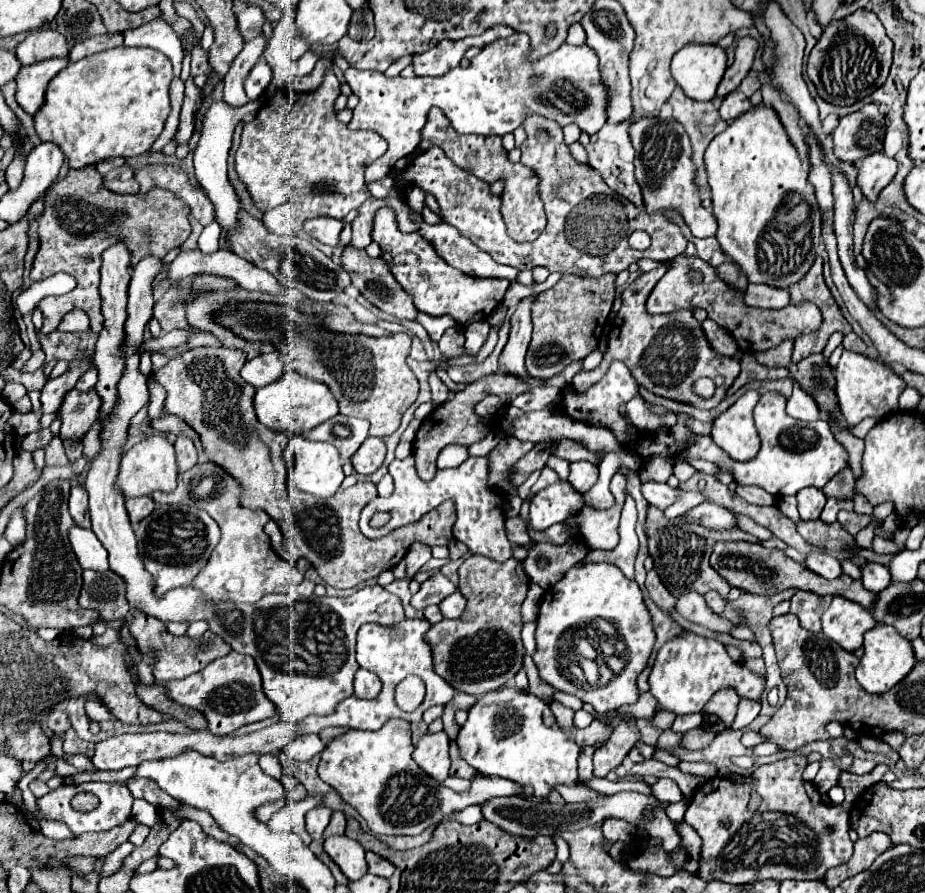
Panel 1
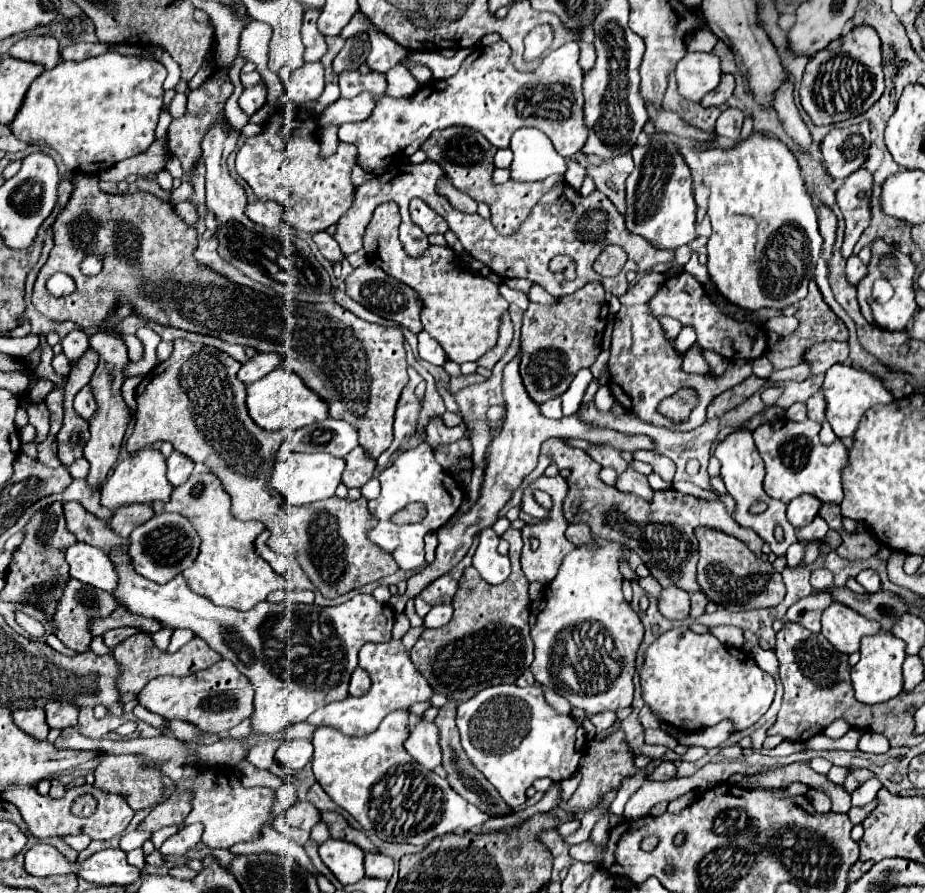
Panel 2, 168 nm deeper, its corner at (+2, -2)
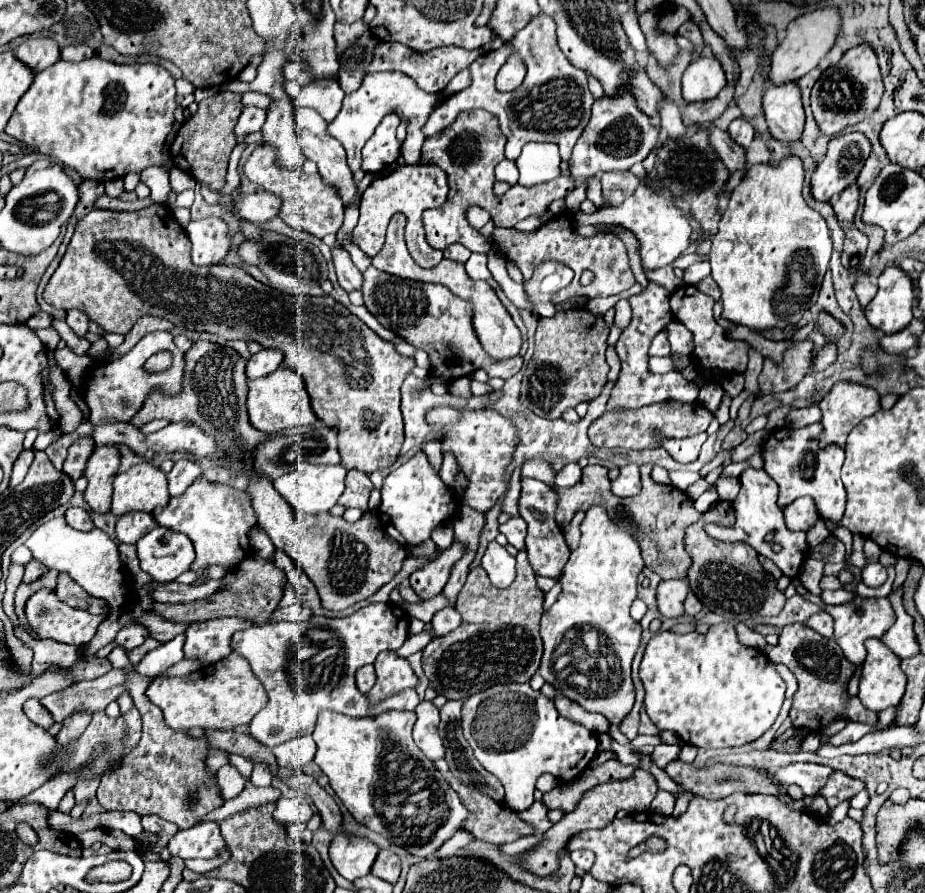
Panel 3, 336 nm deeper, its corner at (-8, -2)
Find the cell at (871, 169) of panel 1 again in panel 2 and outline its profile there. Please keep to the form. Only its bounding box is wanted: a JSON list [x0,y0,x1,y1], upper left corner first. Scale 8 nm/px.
[836,168,872,260]

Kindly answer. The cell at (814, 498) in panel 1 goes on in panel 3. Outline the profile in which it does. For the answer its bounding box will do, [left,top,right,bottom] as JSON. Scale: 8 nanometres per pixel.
[784,496,820,532]

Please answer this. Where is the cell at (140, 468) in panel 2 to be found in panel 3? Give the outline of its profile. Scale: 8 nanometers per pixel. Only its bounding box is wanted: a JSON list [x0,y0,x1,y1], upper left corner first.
[112,462,170,516]

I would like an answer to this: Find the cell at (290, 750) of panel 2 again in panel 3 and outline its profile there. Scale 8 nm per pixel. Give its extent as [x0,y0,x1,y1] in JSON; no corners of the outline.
[272,736,316,770]

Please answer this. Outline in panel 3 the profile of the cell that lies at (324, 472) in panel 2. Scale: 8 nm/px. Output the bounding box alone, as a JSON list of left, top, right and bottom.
[274,462,346,514]

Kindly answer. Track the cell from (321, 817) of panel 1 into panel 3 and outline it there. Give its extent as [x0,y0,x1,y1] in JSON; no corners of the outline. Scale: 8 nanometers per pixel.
[274,798,314,826]

